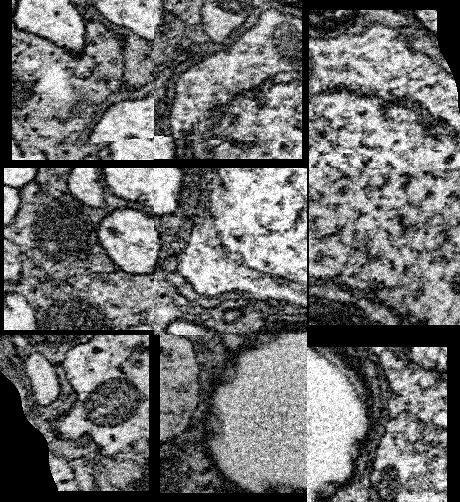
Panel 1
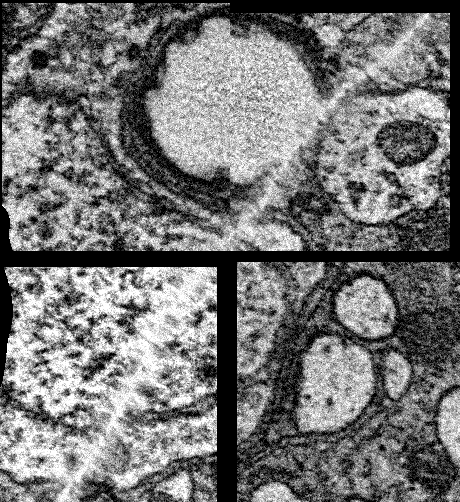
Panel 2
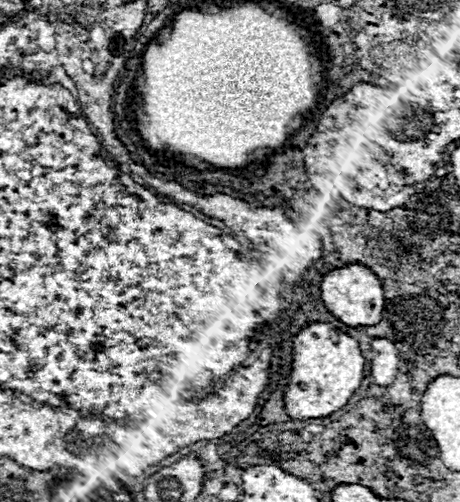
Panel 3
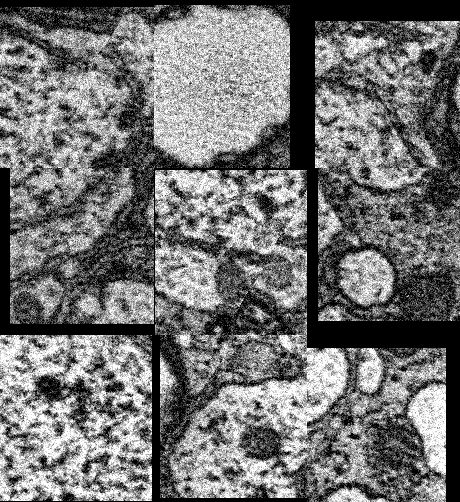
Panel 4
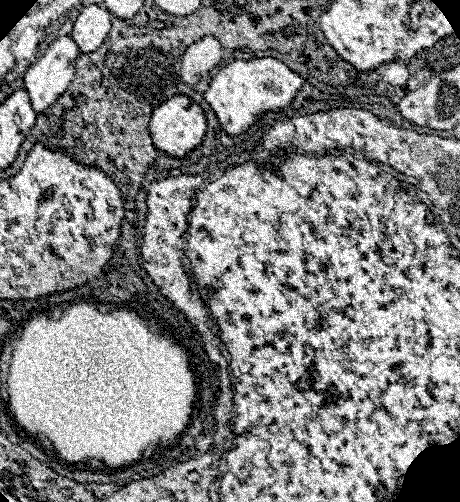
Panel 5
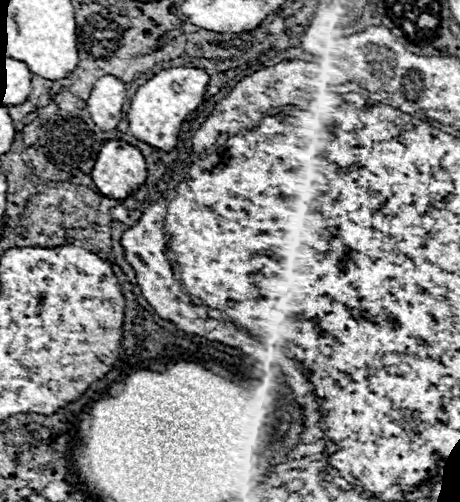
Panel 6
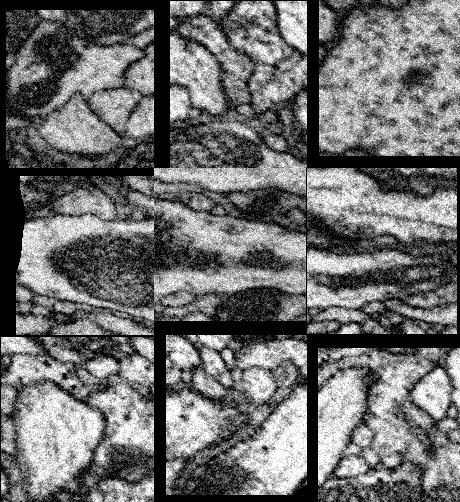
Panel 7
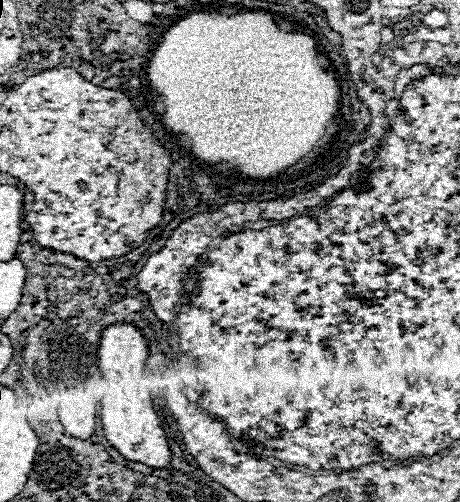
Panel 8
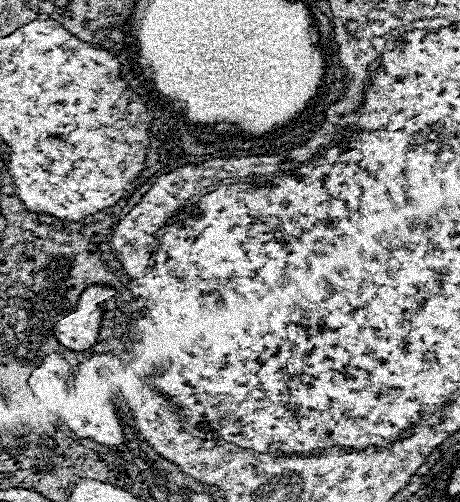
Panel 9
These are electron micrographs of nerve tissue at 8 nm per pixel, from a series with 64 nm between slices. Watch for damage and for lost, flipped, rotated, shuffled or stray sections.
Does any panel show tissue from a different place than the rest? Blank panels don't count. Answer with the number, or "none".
7

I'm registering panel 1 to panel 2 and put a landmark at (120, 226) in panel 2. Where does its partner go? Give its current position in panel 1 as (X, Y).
(370, 257)

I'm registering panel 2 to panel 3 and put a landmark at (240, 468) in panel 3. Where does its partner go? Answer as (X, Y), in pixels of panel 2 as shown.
(254, 485)

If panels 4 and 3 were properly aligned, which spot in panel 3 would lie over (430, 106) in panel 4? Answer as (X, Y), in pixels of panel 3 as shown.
(119, 87)

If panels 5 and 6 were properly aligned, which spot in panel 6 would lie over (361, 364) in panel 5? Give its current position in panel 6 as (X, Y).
(401, 276)

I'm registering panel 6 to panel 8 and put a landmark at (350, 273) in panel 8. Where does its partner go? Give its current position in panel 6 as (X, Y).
(320, 281)

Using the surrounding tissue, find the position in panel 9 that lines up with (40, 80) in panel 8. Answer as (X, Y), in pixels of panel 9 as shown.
(28, 33)

